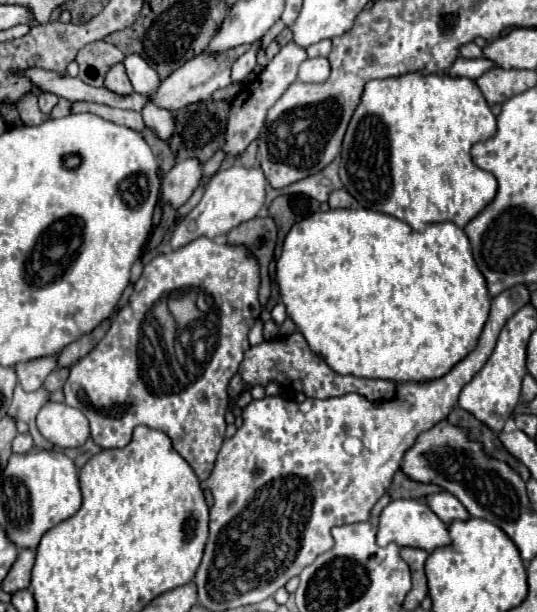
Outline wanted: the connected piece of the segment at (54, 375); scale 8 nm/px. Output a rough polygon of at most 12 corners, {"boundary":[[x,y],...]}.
{"boundary":[[58,369],[44,381],[46,393],[62,389],[68,379],[68,369]]}

